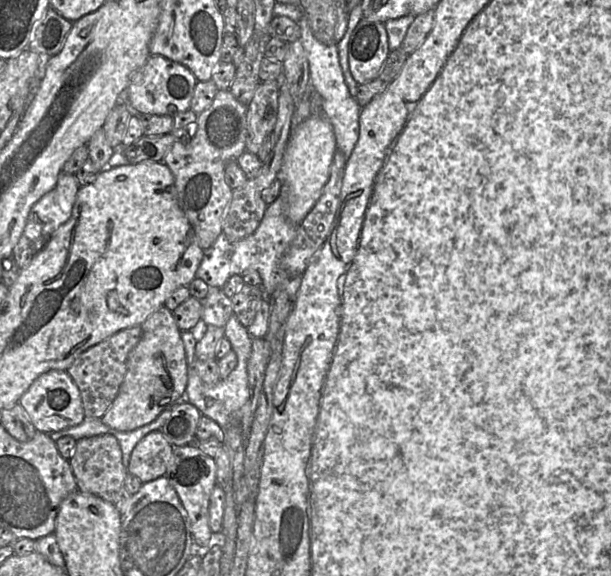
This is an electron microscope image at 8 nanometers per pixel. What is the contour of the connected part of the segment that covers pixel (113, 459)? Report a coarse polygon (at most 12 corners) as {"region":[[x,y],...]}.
{"region":[[111,434],[76,440],[77,490],[114,502],[127,474]]}

